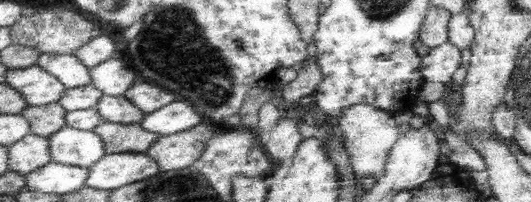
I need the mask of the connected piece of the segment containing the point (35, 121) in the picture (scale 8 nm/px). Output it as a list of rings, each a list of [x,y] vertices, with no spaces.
[[[58,101],[46,106],[28,106],[21,113],[30,121],[32,134],[49,137],[66,126],[68,110]]]

